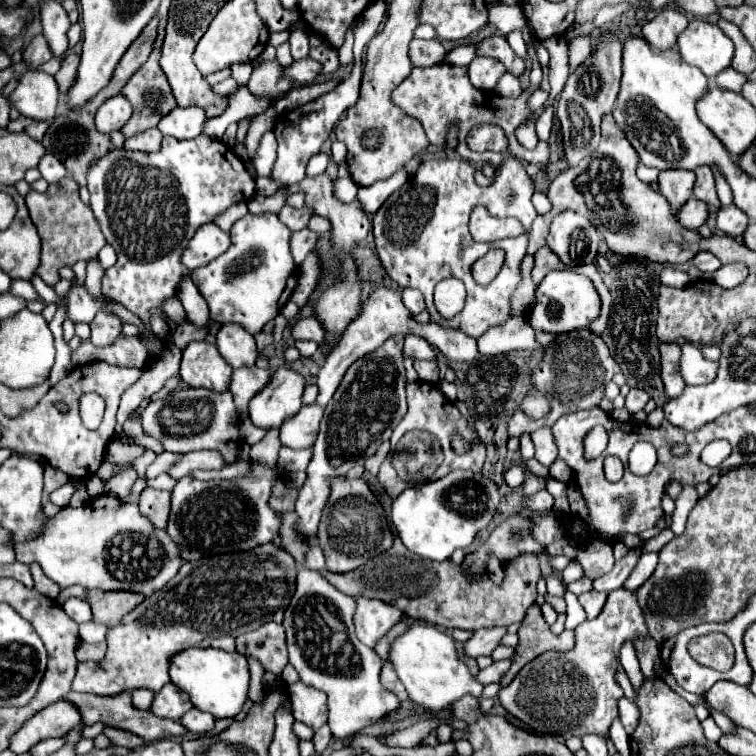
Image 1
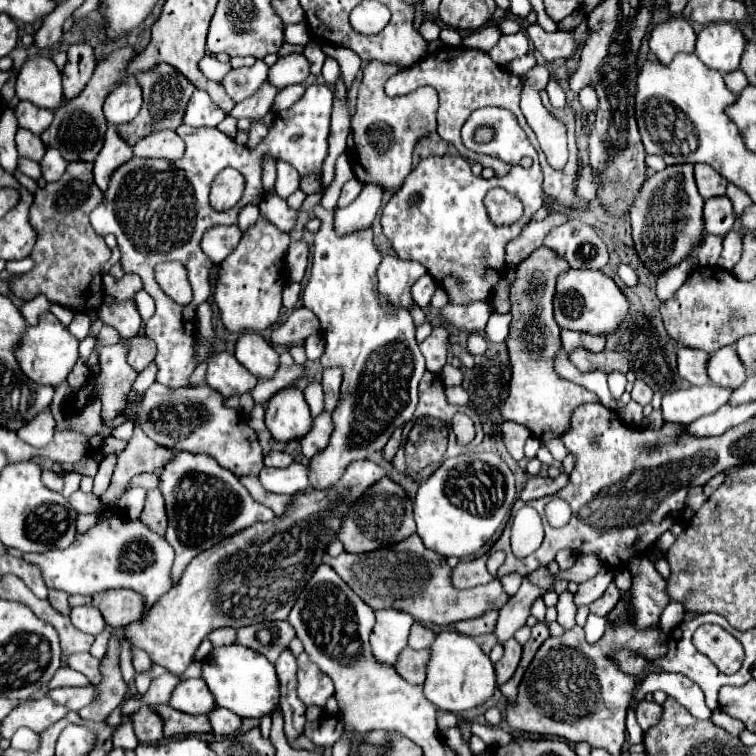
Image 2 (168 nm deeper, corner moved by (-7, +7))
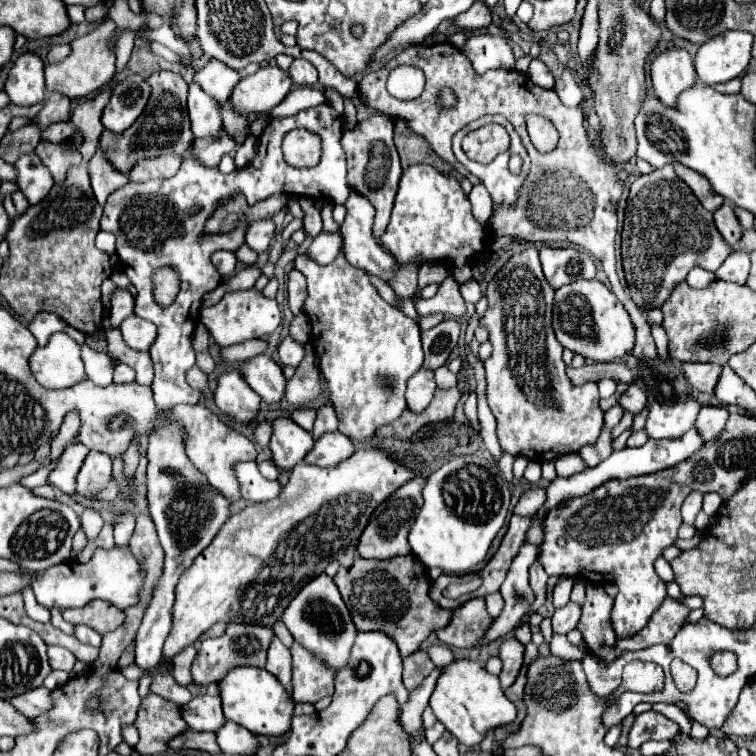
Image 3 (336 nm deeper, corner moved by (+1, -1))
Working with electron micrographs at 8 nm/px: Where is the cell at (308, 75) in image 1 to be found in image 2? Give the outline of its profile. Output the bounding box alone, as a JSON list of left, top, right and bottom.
[268,53,310,91]

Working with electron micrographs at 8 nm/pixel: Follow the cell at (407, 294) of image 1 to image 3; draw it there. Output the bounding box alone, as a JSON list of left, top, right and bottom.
[392,265,418,299]

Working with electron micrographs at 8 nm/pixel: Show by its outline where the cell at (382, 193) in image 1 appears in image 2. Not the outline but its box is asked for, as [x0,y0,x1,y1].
[334,185,384,235]

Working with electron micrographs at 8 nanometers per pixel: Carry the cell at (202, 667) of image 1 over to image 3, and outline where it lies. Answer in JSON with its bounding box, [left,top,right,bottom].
[218,667,294,735]

